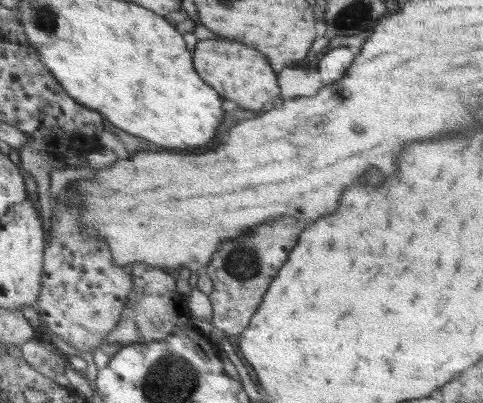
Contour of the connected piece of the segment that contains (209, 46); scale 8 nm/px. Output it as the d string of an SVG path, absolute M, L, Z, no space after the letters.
M220 38L197 42L194 52L196 72L200 72L200 76L204 76L204 80L208 80L208 84L212 84L216 92L220 92L220 96L224 96L226 100L234 100L246 110L260 110L266 102L272 102L280 94L276 74L266 62L266 56L250 46Z

